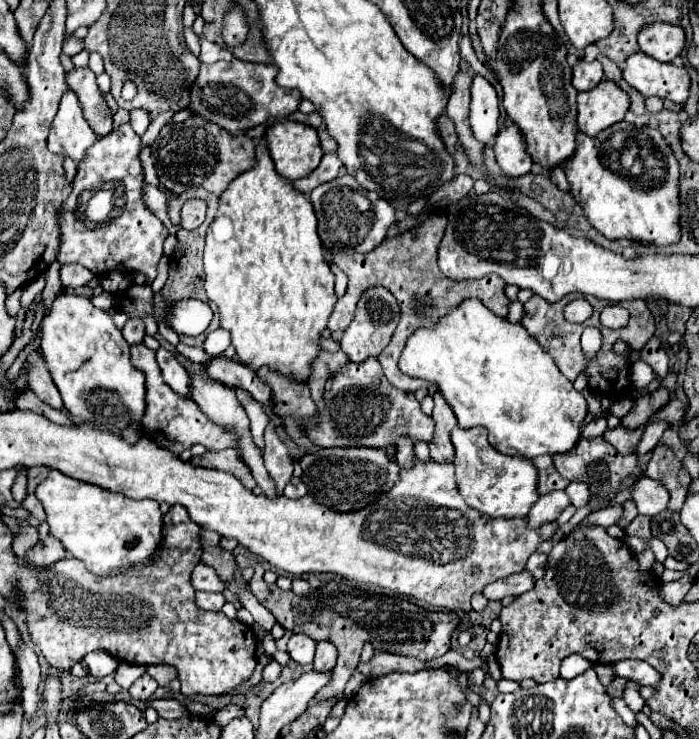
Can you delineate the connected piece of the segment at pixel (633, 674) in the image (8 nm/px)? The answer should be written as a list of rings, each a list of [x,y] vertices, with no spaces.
[[[637,659],[617,661],[617,663],[611,665],[611,669],[615,671],[615,675],[637,681],[641,685],[655,687],[655,683],[661,681],[661,673],[657,673],[657,669],[649,667],[649,663],[645,663],[645,661],[637,661]]]

